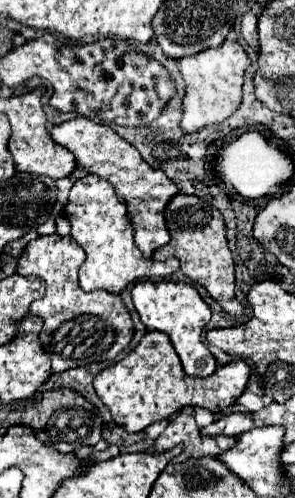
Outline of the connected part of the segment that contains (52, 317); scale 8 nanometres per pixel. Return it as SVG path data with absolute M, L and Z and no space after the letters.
M40 236L22 250L16 272L23 276L32 274L46 280L46 296L32 302L30 314L44 320L40 342L52 362L52 372L64 372L94 362L114 360L132 340L134 324L118 294L110 292L84 292L76 278L84 262L84 250L72 236Z

